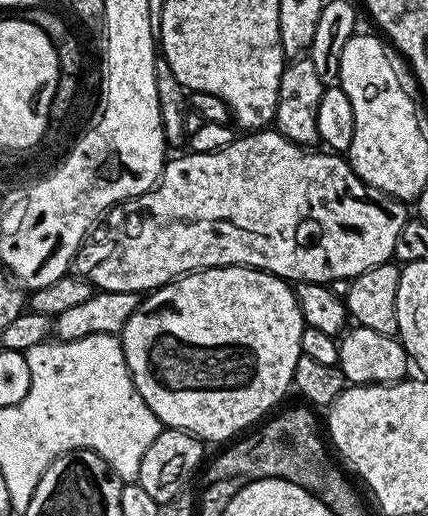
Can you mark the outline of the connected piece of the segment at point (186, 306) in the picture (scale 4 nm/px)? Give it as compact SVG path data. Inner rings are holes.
M211 266L209 270L196 270L192 274L184 275L183 278L177 278L175 282L168 282L151 291L137 305L132 318L124 325L118 337L120 347L124 350L128 371L134 380L134 388L140 393L142 400L146 400L150 412L158 416L161 427L169 430L185 430L187 434L195 434L197 438L207 440L209 443L212 441L224 444L243 435L249 428L255 427L269 411L281 405L279 402L283 400L284 393L293 385L295 365L301 356L300 345L304 328L304 317L296 299L295 289L285 279L279 278L277 274L256 270L252 266Z

